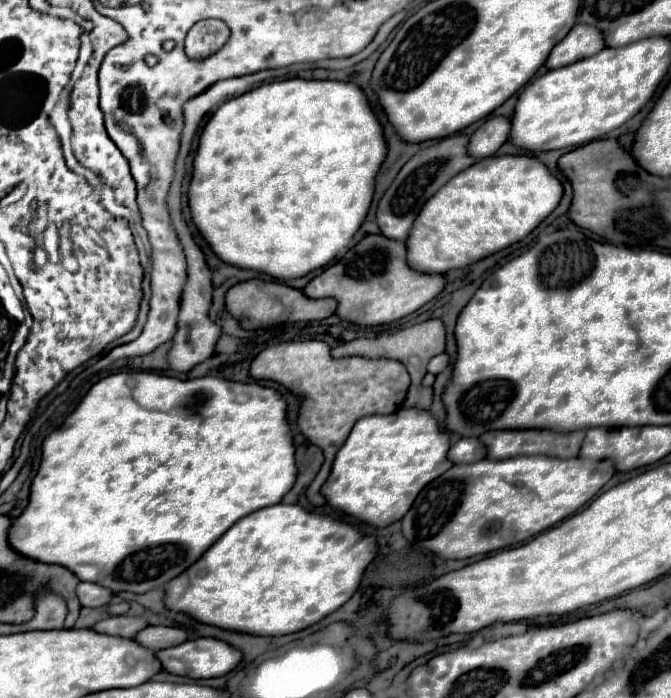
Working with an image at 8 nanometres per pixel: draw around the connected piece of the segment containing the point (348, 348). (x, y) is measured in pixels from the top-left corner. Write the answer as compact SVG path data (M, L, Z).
M428 319L420 325L414 325L414 327L408 327L408 329L402 329L398 333L392 333L392 335L380 335L378 339L354 339L350 343L344 343L344 345L338 345L332 349L332 357L334 359L340 359L340 357L354 357L354 355L360 355L360 357L368 357L368 359L380 359L380 357L386 357L386 359L396 359L400 361L402 365L406 365L410 377L412 377L412 385L410 385L410 391L408 391L408 397L404 401L404 407L416 407L416 409L430 409L430 403L432 403L432 389L424 389L420 385L422 377L426 375L426 365L428 361L434 357L434 355L440 355L444 351L444 345L446 345L446 333L444 333L444 325L440 319Z

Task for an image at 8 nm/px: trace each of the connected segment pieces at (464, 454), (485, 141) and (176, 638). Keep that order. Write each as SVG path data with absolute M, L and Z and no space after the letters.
M462 437L448 451L448 459L454 465L482 461L484 457L486 457L486 447L480 443L480 439L466 439L466 437Z
M492 117L482 127L478 127L468 143L468 153L476 159L490 157L506 139L510 131L510 119L506 117Z
M144 627L140 633L134 637L140 645L152 651L160 651L166 647L176 647L188 639L186 631L180 627Z

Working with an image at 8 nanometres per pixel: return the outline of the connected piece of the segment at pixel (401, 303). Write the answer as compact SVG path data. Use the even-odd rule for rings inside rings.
M366 235L338 263L314 277L302 291L310 299L334 297L338 301L336 315L344 321L376 327L402 319L428 301L432 301L446 281L442 275L426 275L412 271L406 263L406 245L382 235Z

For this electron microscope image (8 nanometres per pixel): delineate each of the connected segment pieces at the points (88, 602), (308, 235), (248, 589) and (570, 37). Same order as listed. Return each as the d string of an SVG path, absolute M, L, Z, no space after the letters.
M80 583L76 587L76 595L78 595L82 607L100 607L110 601L112 591L100 587L96 583Z
M290 79L290 81L278 81L278 83L266 83L258 89L252 89L236 99L230 99L222 103L216 113L208 119L204 125L200 139L198 139L198 149L192 161L192 179L188 185L188 207L192 221L198 229L198 233L204 237L204 241L210 245L214 255L240 269L250 269L250 271L260 271L266 273L274 279L298 279L308 275L314 269L320 269L328 265L332 259L342 257L348 251L350 239L354 233L360 229L362 221L366 219L368 207L372 203L374 195L374 177L386 157L386 141L382 127L372 113L366 95L360 87L354 83L344 83L344 81L304 81L304 79Z
M272 505L240 519L234 527L196 561L180 577L168 581L164 605L170 611L182 611L192 619L220 627L226 631L248 635L288 635L318 623L338 607L342 607L358 589L364 569L376 555L374 537L364 535L358 527L344 521L314 515L300 505Z
M578 23L570 29L570 33L552 49L548 61L544 63L548 69L572 65L580 59L586 59L604 49L604 37L592 25Z

